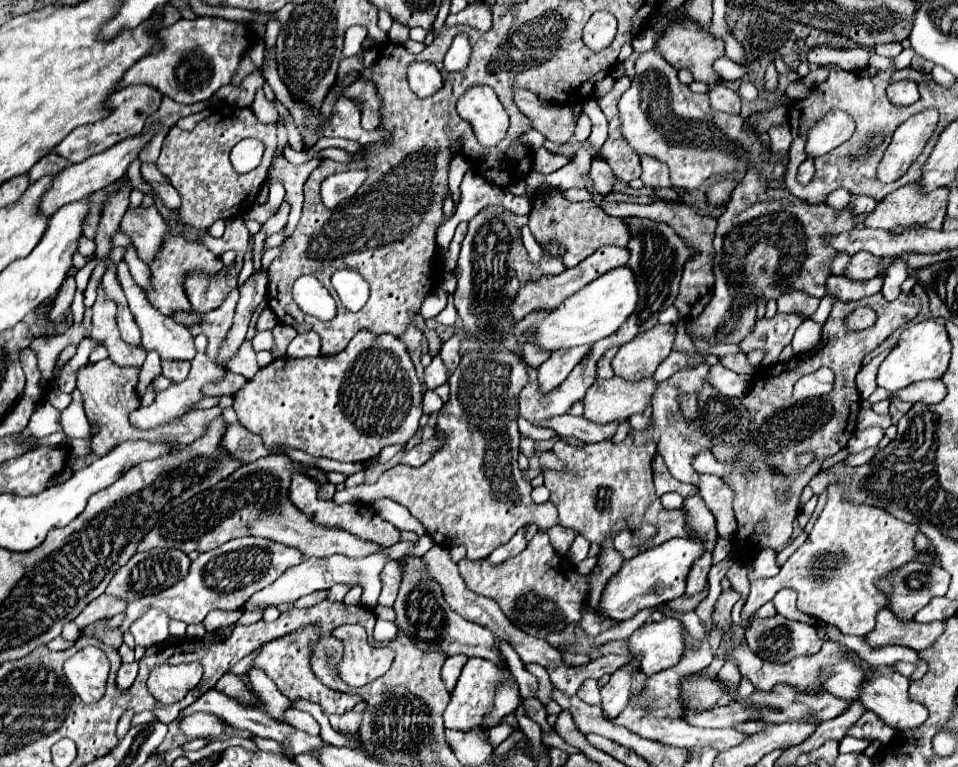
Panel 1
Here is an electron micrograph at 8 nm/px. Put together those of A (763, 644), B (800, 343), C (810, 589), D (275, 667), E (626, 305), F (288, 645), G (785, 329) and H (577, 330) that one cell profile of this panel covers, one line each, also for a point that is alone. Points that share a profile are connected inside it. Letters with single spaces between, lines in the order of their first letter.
A
B
C
D F
E H
G

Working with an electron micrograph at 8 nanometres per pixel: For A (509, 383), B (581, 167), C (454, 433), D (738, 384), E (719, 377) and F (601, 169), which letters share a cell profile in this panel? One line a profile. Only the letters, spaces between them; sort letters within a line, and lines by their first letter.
A C
B
D E
F

